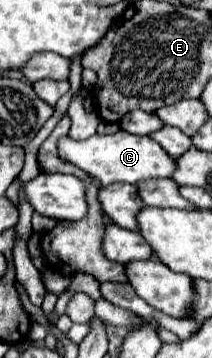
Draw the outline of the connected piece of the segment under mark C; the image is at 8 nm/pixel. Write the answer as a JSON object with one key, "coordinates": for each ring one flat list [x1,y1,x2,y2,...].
{"coordinates":[[116,131,112,135,92,135,84,141,76,141,68,135,64,135,58,141,58,157,66,163,74,163,94,179,100,179,100,183,106,187,110,183,138,183,142,179,158,179,158,177,170,177,176,161,162,151,162,147,150,139,150,137,138,137,124,131]]}

